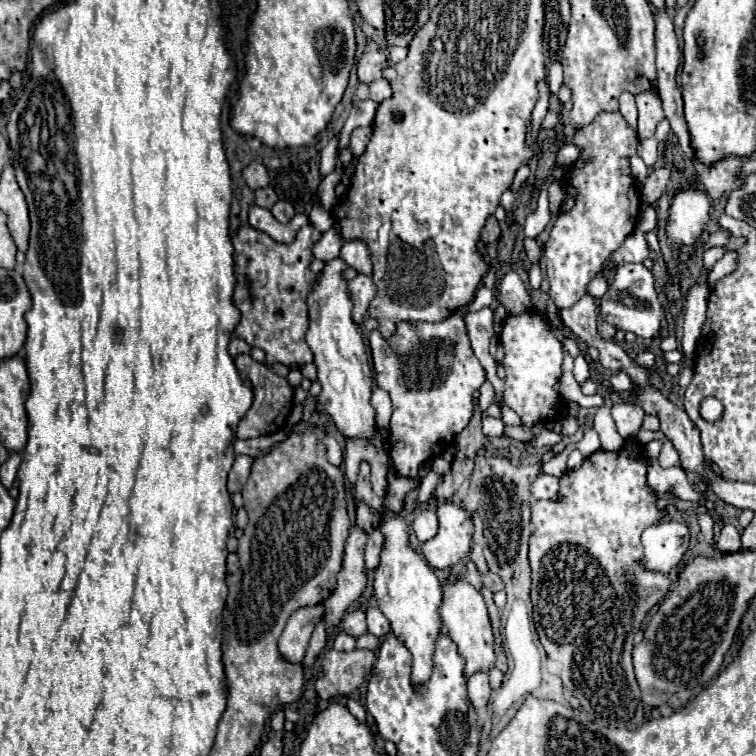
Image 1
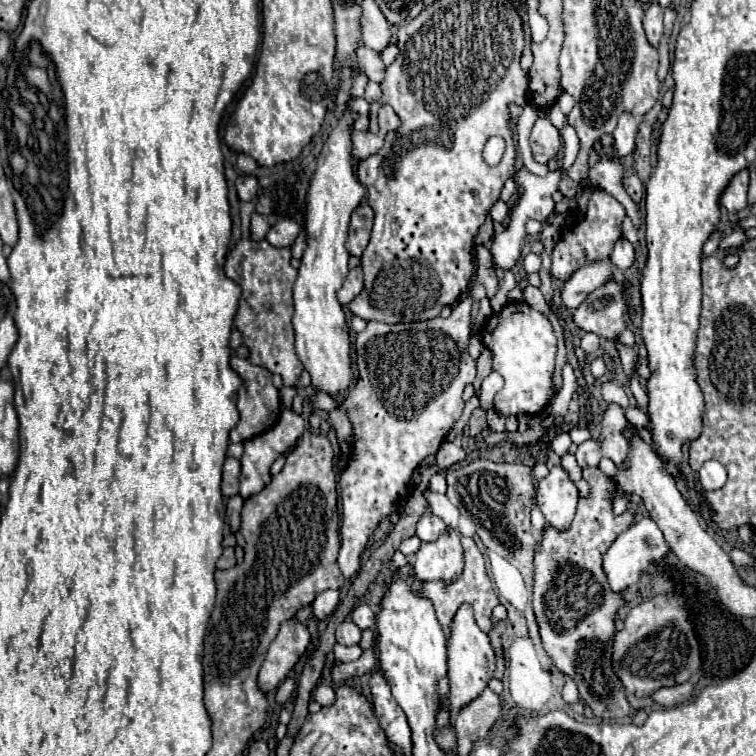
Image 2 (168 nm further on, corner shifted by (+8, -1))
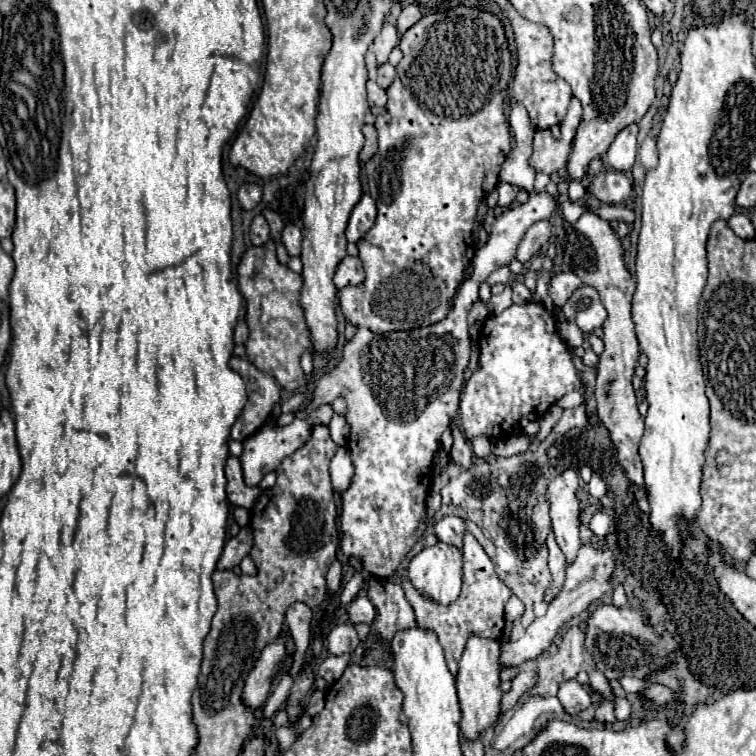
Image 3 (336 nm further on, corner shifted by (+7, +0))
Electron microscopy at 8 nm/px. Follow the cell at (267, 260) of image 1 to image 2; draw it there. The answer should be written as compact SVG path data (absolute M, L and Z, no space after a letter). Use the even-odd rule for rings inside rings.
M242 239L228 253L224 271L232 281L242 287L240 307L234 325L242 333L244 345L250 351L248 361L268 369L270 373L282 375L286 387L296 387L304 367L296 357L294 329L290 325L290 317L294 315L292 287L296 281L296 269L290 265L290 249L272 247L268 241ZM268 303L270 309L266 309Z

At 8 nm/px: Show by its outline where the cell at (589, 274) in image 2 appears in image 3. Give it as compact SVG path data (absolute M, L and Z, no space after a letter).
M561 272L561 274L553 274L551 278L551 298L555 302L555 306L563 306L569 298L571 292L575 292L575 288L581 288L583 280L579 280L579 276L575 276L575 272Z

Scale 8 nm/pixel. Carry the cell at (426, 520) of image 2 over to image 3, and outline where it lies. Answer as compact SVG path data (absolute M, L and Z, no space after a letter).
M445 516L439 522L435 522L435 536L445 542L445 544L453 544L459 546L463 544L463 534L465 534L467 526L461 518L457 516Z

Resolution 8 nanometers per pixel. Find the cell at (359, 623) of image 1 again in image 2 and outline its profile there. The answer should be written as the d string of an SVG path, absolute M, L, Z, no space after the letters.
M344 621L336 629L336 641L340 645L358 645L360 643L360 629L352 621Z

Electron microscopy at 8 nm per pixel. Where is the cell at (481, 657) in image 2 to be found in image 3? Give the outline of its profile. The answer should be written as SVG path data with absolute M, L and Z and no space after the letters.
M473 634L469 636L465 652L459 660L457 696L461 704L461 734L469 740L477 738L489 726L495 726L495 720L499 718L499 702L503 694L499 688L499 672L501 672L499 652L501 652L499 640L487 640Z

